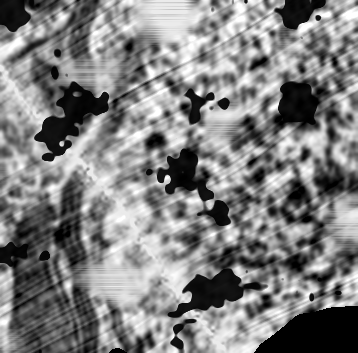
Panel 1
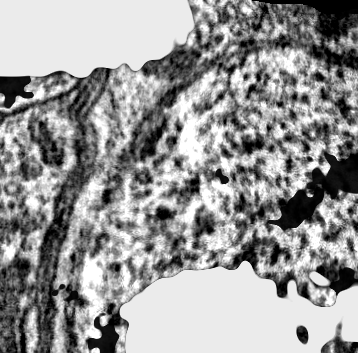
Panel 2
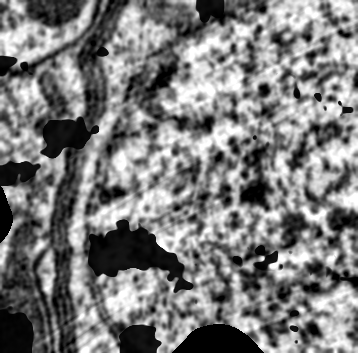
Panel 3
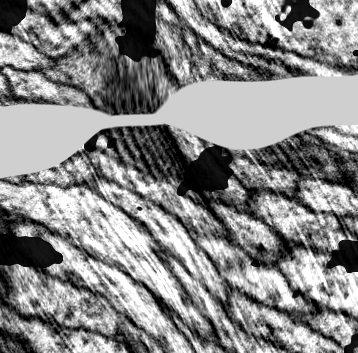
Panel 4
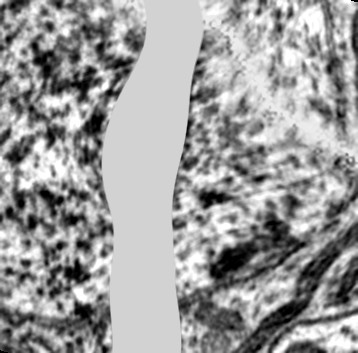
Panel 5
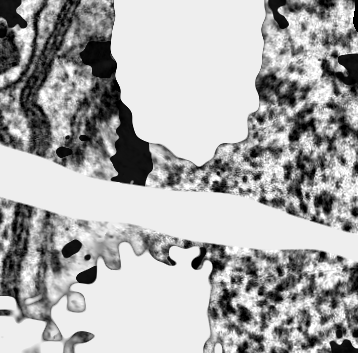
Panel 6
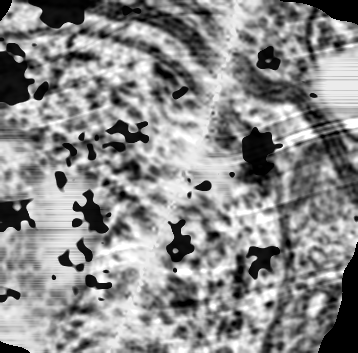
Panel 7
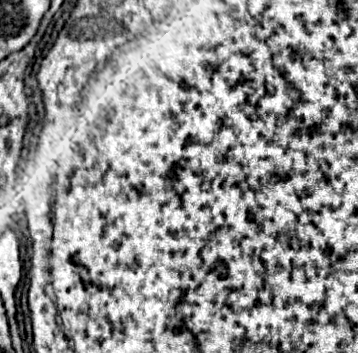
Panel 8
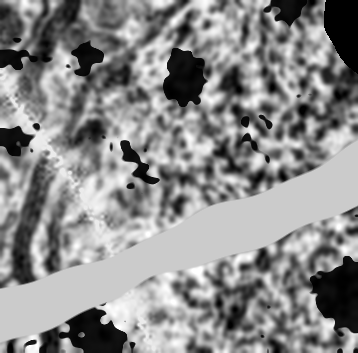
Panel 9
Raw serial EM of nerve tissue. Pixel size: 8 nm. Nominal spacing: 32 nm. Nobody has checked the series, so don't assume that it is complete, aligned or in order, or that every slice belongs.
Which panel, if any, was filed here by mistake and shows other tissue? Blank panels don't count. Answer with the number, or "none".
4

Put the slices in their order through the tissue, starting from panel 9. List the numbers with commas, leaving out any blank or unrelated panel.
9, 8, 7, 6, 5, 3, 2, 1

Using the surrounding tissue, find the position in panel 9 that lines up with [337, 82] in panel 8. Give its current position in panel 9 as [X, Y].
[314, 83]

